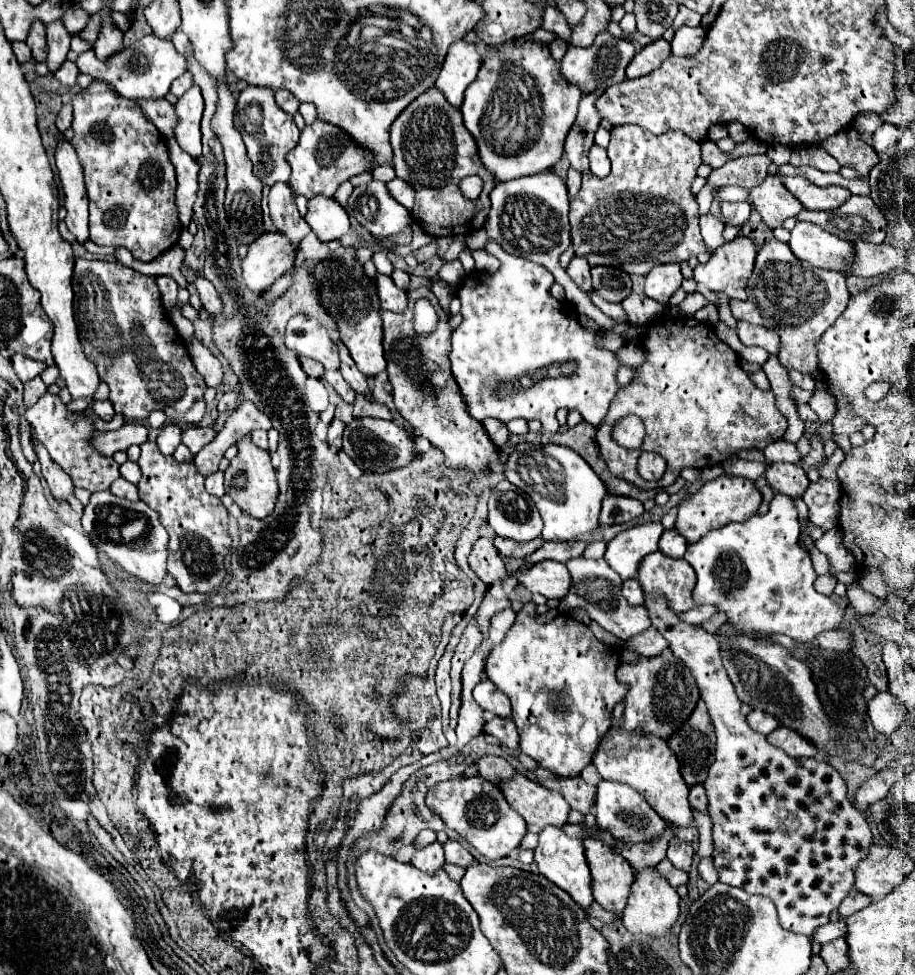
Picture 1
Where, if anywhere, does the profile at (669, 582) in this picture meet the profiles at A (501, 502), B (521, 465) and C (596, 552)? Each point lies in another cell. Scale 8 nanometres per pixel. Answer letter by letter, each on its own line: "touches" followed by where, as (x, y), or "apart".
A: apart
B: apart
C: apart

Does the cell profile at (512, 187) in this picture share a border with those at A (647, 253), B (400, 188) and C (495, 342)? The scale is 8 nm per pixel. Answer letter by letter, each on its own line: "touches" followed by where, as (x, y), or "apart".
A: touches (569, 223)
B: apart
C: touches (524, 258)

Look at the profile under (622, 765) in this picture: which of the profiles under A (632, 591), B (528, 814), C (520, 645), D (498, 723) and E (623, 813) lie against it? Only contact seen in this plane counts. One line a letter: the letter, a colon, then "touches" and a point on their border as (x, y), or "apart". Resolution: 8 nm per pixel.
A: apart
B: apart
C: touches (599, 744)
D: apart
E: touches (642, 796)

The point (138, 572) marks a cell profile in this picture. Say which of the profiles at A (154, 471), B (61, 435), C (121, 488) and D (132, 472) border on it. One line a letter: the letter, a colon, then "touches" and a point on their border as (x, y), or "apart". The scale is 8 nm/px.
A: touches (162, 526)
B: touches (100, 490)
C: touches (122, 497)
D: apart

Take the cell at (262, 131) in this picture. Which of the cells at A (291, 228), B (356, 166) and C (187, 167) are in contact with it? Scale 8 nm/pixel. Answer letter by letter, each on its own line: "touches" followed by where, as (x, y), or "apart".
A: touches (279, 182)
B: touches (288, 161)
C: apart

